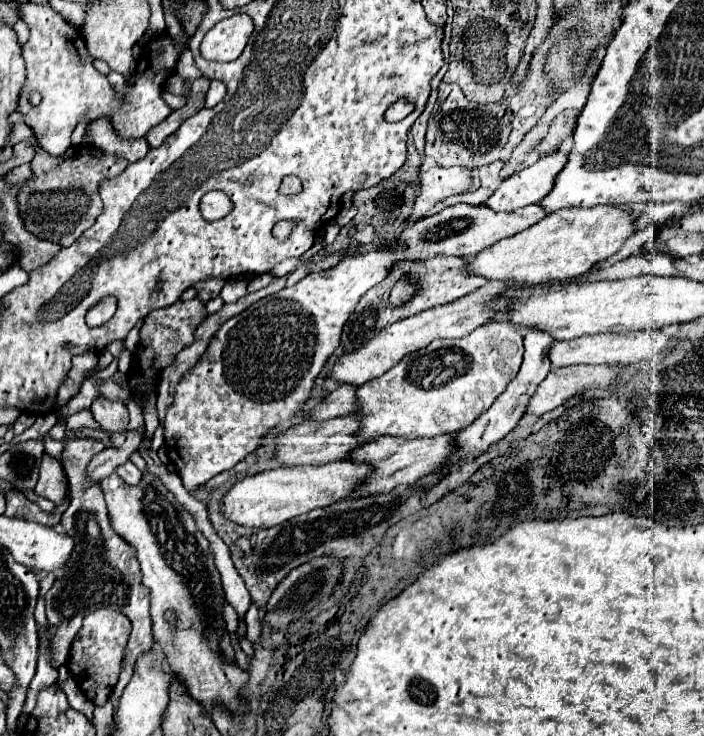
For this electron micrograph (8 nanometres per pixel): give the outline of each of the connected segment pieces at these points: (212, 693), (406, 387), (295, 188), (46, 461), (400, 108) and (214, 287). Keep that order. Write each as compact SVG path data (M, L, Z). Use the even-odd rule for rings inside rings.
M148 472L138 486L128 486L122 480L108 480L102 482L102 490L114 530L136 548L142 582L152 590L150 612L154 640L164 646L168 664L182 680L186 694L200 702L208 714L220 706L226 708L232 718L248 716L250 706L242 698L242 688L248 684L248 674L220 658L218 642L224 628L224 590L220 584L220 574L214 566L214 556L208 548L208 540L196 528L194 518L158 482L158 478ZM168 608L176 612L176 628L168 628L168 622L164 620L164 612Z
M488 322L478 326L474 332L460 340L434 340L430 346L418 350L402 358L394 368L386 374L362 384L358 388L358 400L362 408L358 414L362 416L360 436L376 438L376 436L438 436L438 434L454 434L468 424L472 424L482 412L492 406L492 402L504 392L504 386L516 378L520 362L524 354L524 338L512 322Z
M290 175L283 178L279 188L279 192L282 195L288 196L297 194L302 189L302 183L296 176Z
M44 454L42 468L40 468L40 480L34 492L48 498L50 502L56 502L58 506L64 504L66 494L68 494L68 480L62 470L62 462L58 458Z
M396 102L396 104L392 104L388 110L386 110L386 114L384 114L384 118L386 120L402 120L406 114L410 114L412 112L412 106L410 104L406 104L406 102Z
M214 278L214 280L206 280L206 282L202 282L200 286L196 284L194 288L198 290L198 296L200 296L204 302L208 302L208 300L214 300L216 296L220 296L222 286L224 286L224 280Z

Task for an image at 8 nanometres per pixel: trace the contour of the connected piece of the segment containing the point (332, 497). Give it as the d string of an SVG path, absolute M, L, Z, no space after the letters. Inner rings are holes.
M330 462L324 466L292 466L292 468L274 468L264 470L256 476L246 476L236 482L230 492L222 498L222 512L226 518L234 520L240 526L254 528L270 528L282 524L294 516L316 508L328 508L356 492L356 486L368 478L372 466L364 466L364 462Z

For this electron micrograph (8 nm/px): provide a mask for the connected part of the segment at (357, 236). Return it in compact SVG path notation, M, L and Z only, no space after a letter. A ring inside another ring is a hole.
M364 226L360 230L350 230L350 236L356 242L374 242L376 240L376 230L372 226Z

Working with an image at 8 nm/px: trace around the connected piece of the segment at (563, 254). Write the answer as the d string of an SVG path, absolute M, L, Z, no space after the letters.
M618 206L568 208L548 214L532 228L500 240L496 246L482 250L466 266L468 272L488 280L514 280L528 286L550 284L556 280L576 280L596 262L614 256L624 242L636 232L634 218Z

